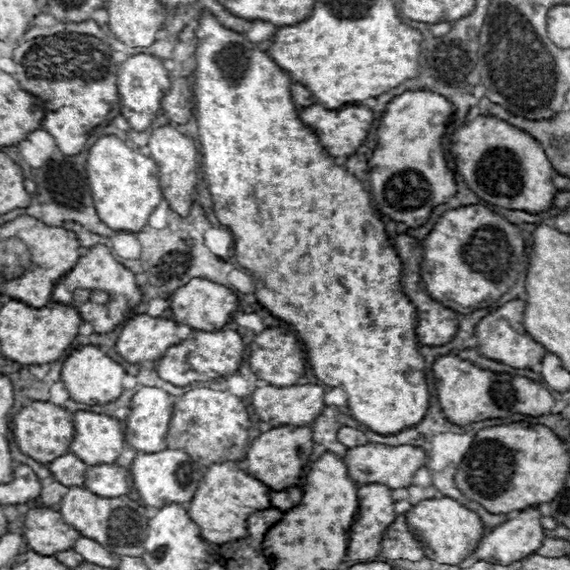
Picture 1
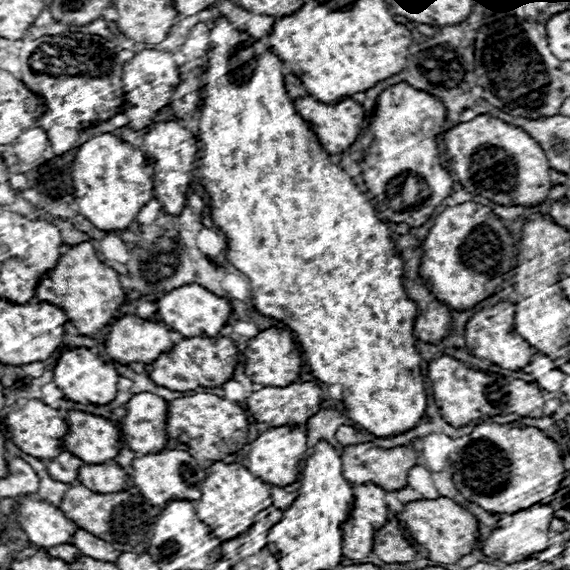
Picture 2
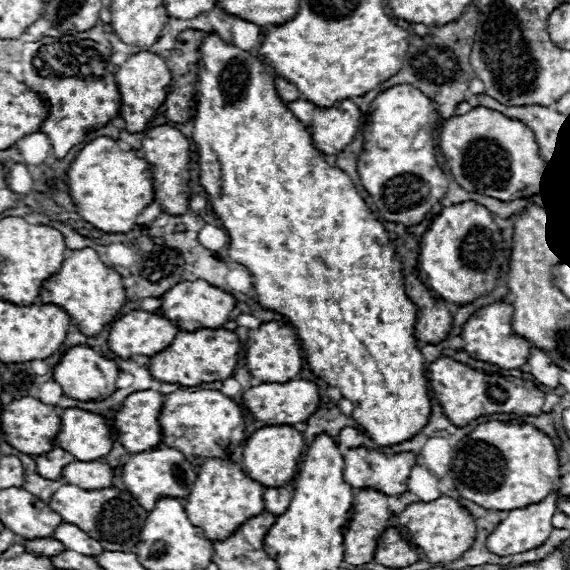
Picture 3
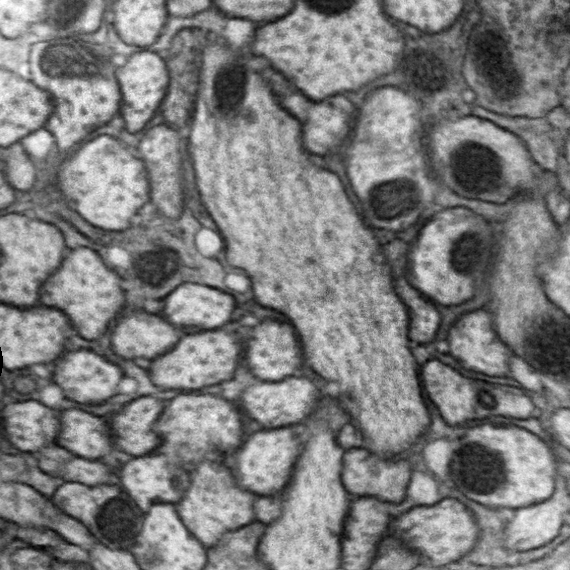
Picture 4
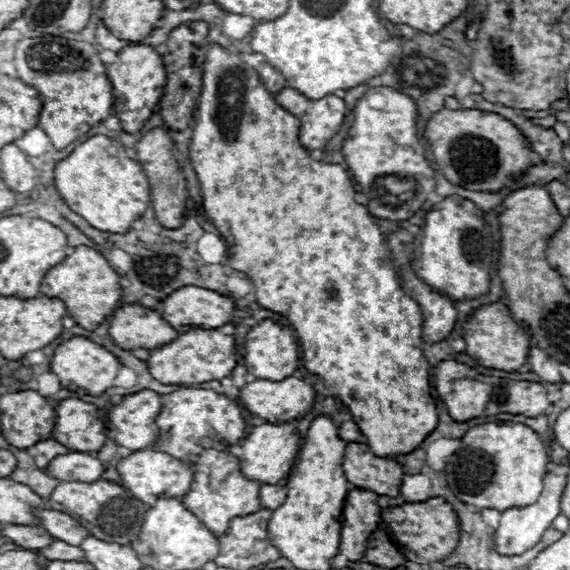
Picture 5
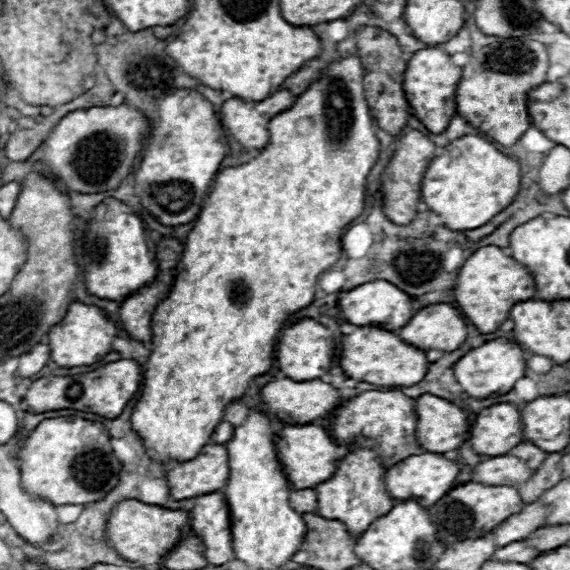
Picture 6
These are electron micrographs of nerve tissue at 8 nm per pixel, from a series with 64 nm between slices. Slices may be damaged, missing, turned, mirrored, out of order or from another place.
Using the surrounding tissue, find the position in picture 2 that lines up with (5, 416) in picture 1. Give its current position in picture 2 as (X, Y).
(2, 415)

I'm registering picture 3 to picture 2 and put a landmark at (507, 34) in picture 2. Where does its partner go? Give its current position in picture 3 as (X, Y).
(505, 27)

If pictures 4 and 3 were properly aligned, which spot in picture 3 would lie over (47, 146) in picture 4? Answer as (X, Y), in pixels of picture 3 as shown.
(43, 148)

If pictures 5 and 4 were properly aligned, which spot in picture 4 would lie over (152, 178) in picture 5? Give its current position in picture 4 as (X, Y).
(150, 173)

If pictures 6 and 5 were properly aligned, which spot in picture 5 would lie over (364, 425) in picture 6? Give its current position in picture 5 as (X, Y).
(211, 423)

